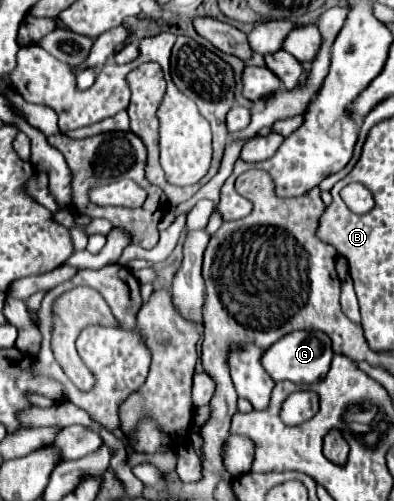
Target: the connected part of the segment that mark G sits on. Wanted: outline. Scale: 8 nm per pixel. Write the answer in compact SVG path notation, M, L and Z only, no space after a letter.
M297 330L293 334L287 334L285 338L281 338L281 342L273 344L261 358L265 370L271 374L275 382L291 380L295 384L315 384L323 380L331 368L331 360L333 360L333 352L331 352L329 336L307 330Z

